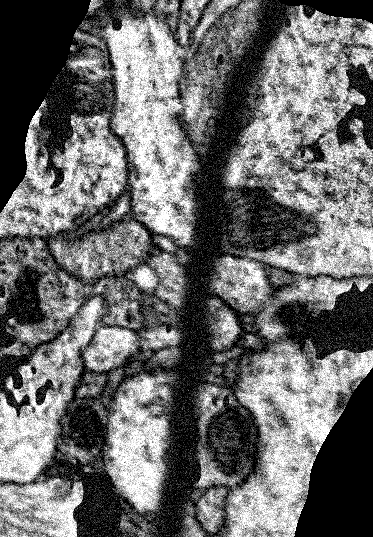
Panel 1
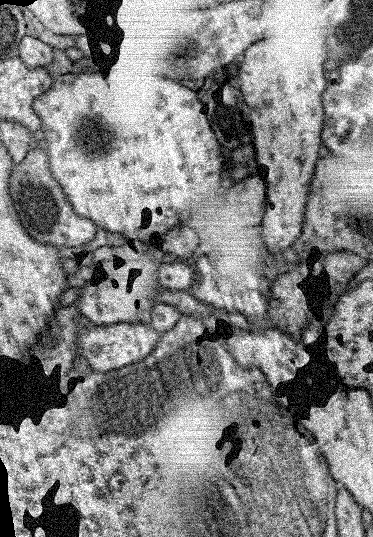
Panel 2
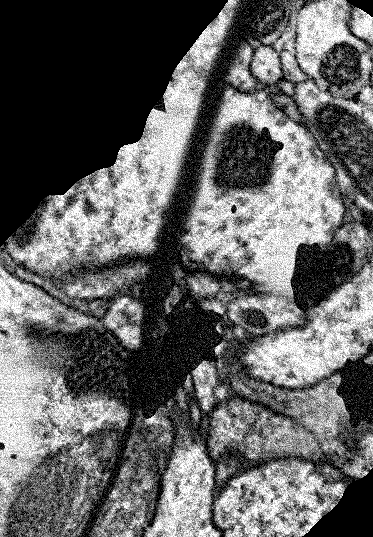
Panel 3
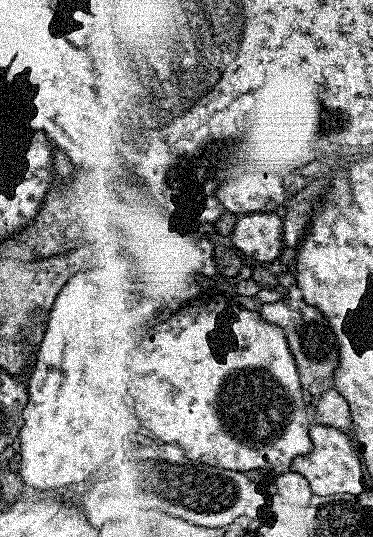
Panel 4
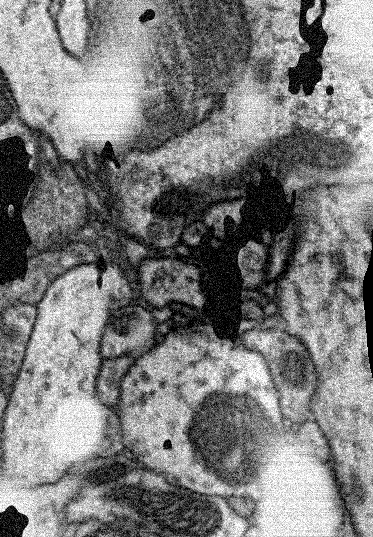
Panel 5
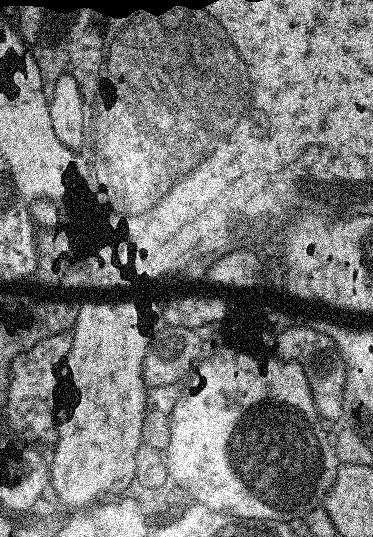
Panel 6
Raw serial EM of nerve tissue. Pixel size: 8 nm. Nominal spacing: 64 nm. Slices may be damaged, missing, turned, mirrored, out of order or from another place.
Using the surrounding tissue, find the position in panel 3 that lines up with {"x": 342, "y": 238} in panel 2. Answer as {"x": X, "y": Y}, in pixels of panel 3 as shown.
{"x": 323, "y": 421}

